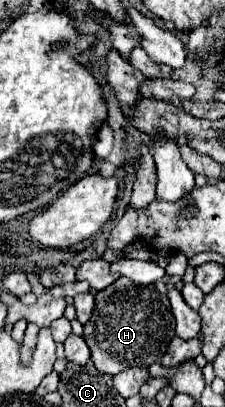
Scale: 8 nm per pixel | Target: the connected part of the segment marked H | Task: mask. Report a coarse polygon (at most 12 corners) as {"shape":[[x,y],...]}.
{"shape":[[128,278],[94,294],[84,340],[96,370],[160,362],[168,296]]}

